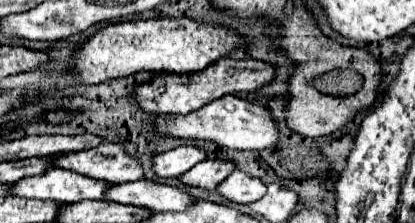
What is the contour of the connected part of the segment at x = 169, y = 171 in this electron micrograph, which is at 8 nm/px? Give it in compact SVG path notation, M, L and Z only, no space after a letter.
M182 145L182 147L176 147L172 151L158 153L156 157L152 157L152 167L158 177L166 179L166 177L182 175L184 171L192 169L196 163L200 163L204 159L206 159L204 151L200 151L192 145Z

